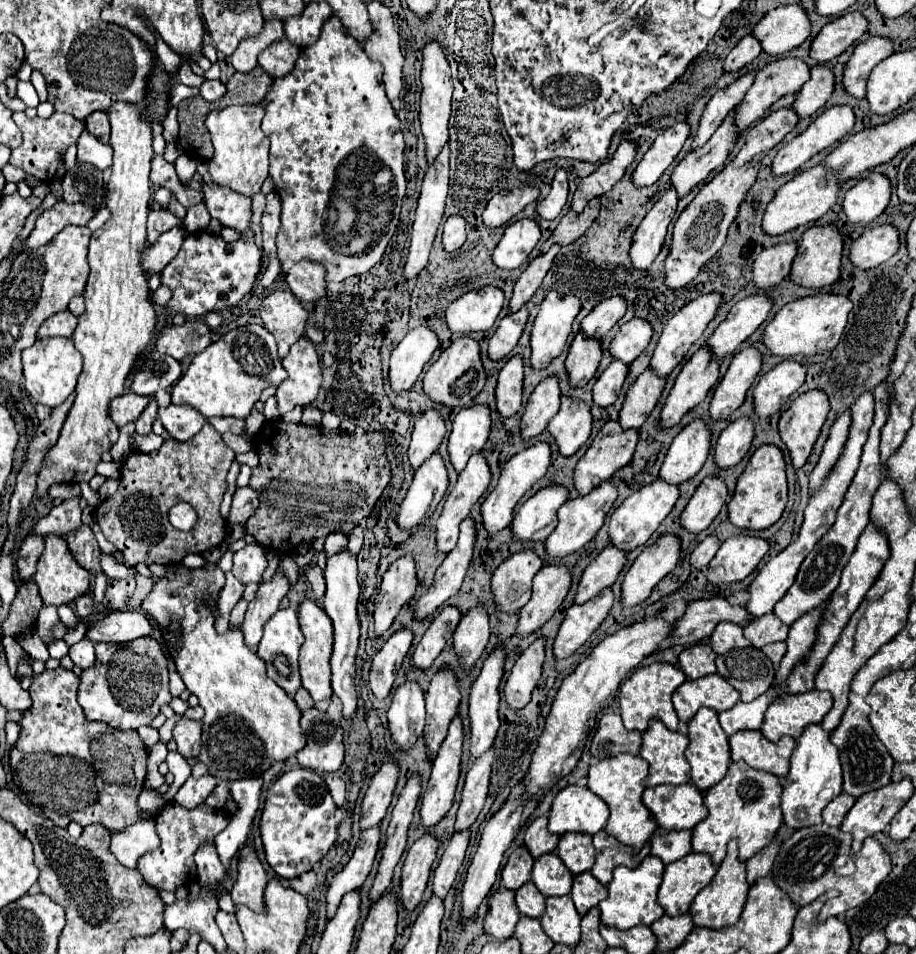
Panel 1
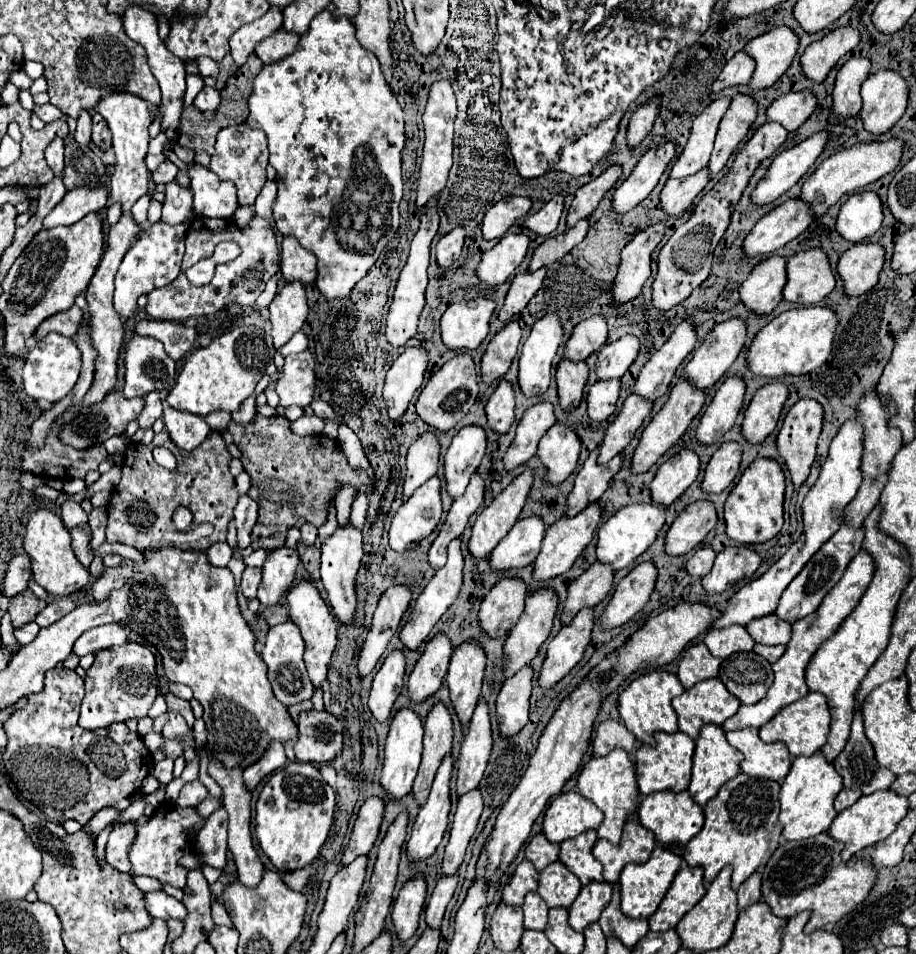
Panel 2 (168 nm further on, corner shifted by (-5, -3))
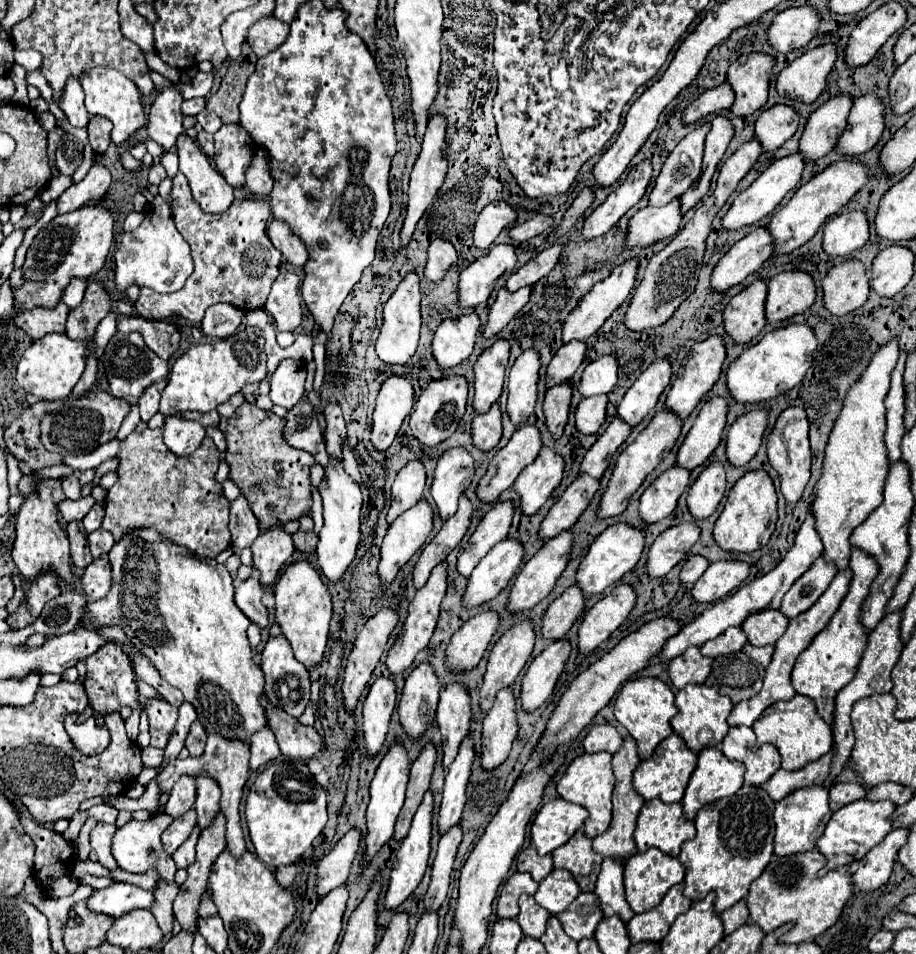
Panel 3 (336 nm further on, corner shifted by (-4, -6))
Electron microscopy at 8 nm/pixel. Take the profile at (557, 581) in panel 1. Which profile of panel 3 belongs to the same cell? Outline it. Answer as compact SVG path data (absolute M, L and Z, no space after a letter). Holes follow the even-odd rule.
M531 622L515 624L495 642L479 690L479 706L483 712L487 712L493 706L495 694L503 688L509 688L519 676L519 672L531 656L533 642L535 632Z

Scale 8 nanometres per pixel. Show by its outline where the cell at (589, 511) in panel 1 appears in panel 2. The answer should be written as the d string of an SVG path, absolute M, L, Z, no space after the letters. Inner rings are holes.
M594 501L594 503L588 503L588 507L580 511L578 515L560 517L554 525L550 525L546 531L540 555L534 561L534 577L540 581L546 581L546 579L566 573L574 565L574 561L580 557L580 553L586 549L586 545L592 541L600 519L602 519L602 507L598 501Z

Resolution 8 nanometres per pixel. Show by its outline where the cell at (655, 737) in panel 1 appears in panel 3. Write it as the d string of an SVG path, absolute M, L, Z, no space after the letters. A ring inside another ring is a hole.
M671 734L657 746L657 750L653 752L653 756L649 760L639 764L637 772L633 774L633 786L645 800L659 798L663 802L681 802L685 786L687 786L689 776L695 770L695 766L697 766L697 754L685 746L681 736Z

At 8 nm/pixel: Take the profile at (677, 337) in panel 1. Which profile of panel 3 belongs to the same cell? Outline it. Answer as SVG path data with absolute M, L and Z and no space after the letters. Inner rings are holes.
M663 358L653 362L625 392L623 400L617 406L617 416L631 428L637 426L645 418L645 414L657 404L669 380L671 380L671 360Z

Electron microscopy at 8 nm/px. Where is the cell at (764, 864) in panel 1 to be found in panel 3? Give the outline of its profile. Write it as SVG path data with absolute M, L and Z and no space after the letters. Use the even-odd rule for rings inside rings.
M745 900L737 902L733 908L727 908L727 910L721 914L721 920L723 920L725 936L729 936L731 932L735 932L739 926L747 924L747 922L749 922L749 912L747 912L747 906L745 906Z

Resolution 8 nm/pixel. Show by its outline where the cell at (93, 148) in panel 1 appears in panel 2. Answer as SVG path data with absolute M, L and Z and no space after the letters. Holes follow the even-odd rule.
M82 111L82 113L80 113L74 139L76 139L78 145L82 145L82 143L88 145L88 143L92 143L92 123L90 123L90 113L88 113L88 111Z

